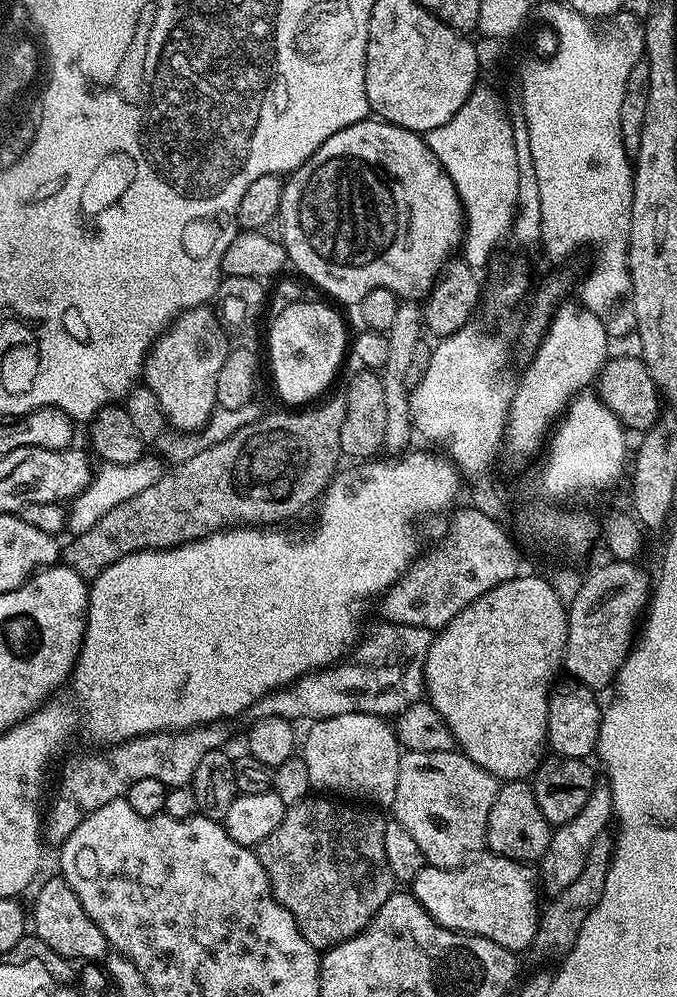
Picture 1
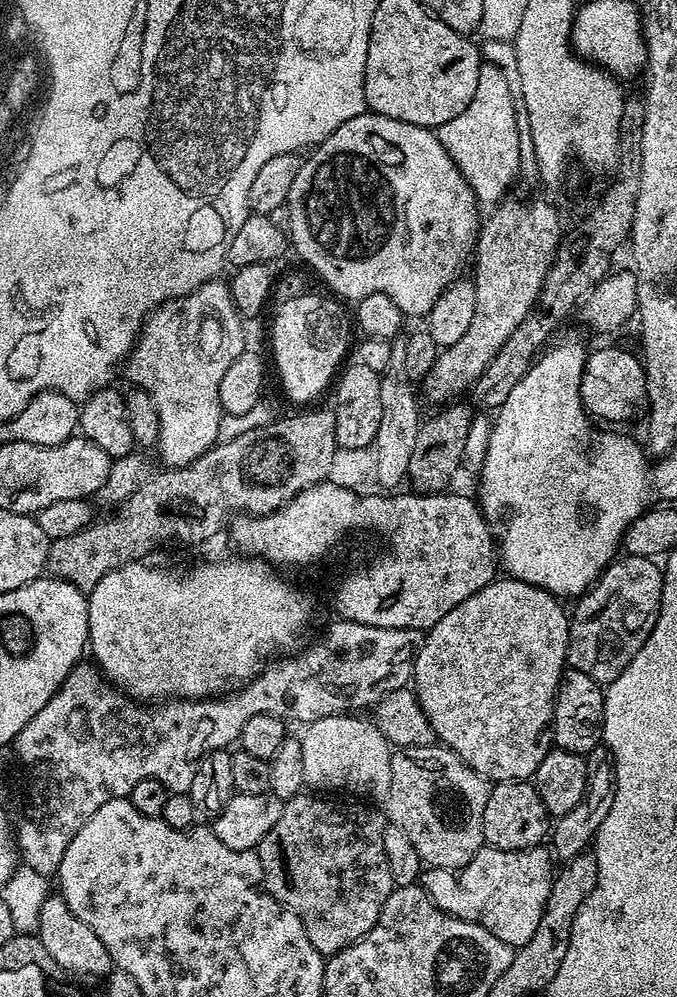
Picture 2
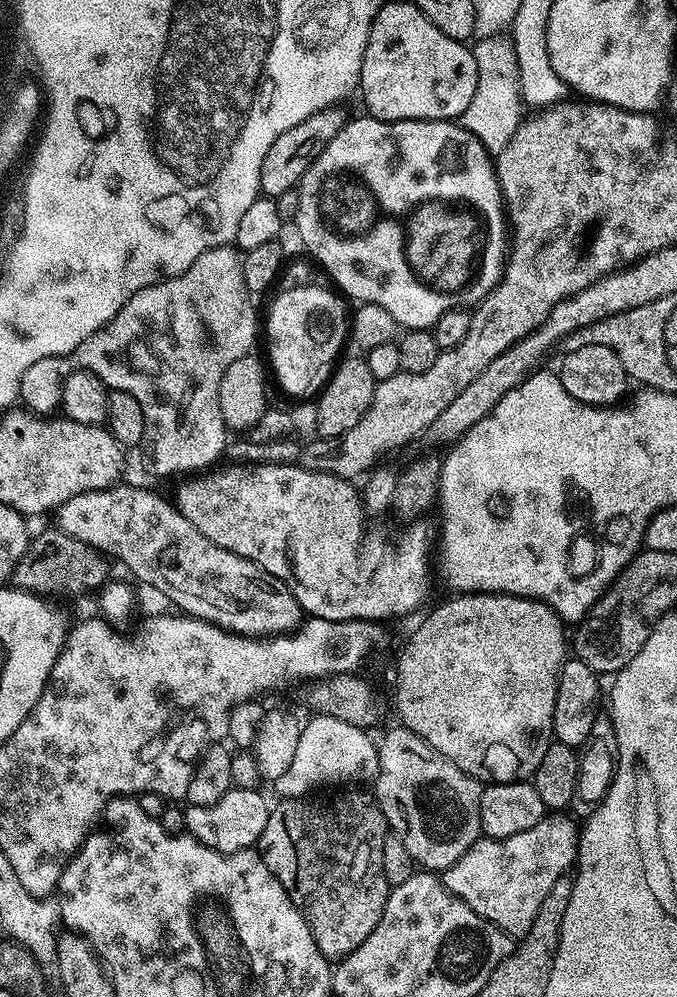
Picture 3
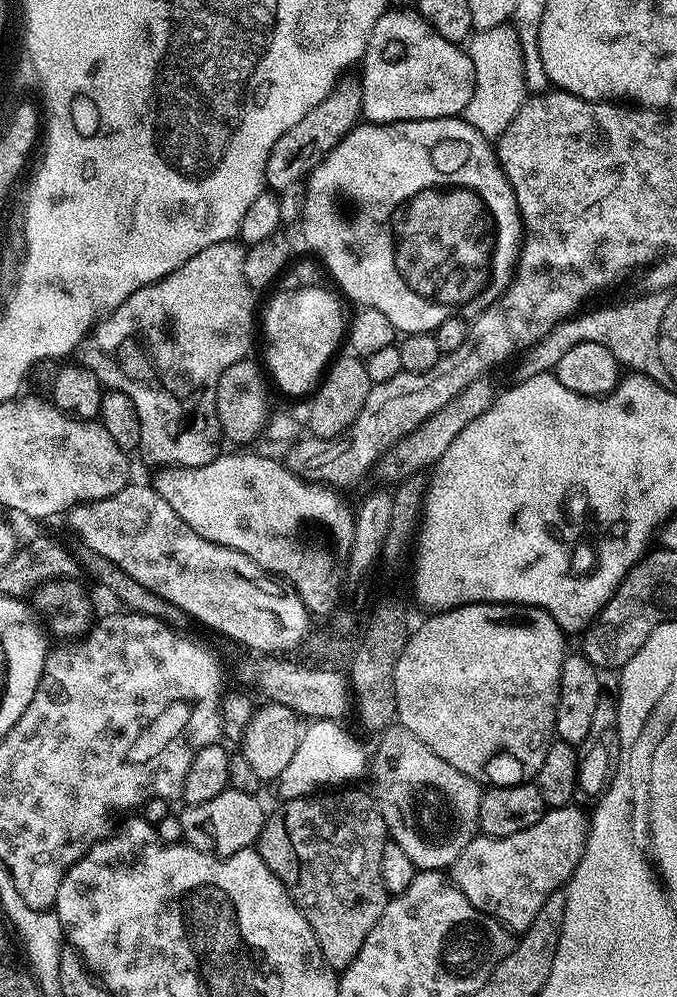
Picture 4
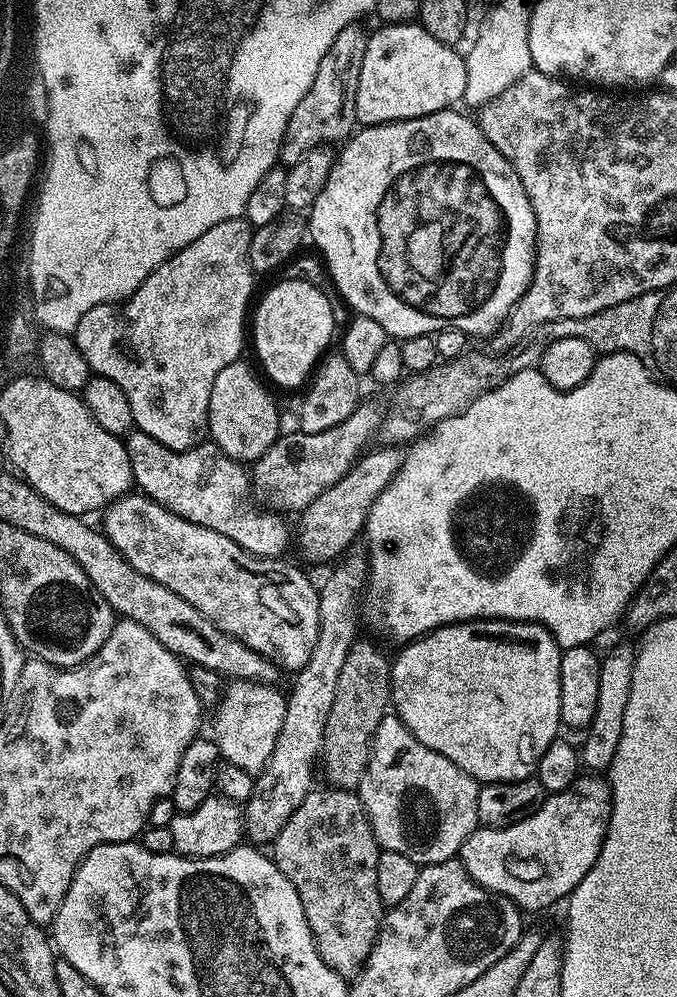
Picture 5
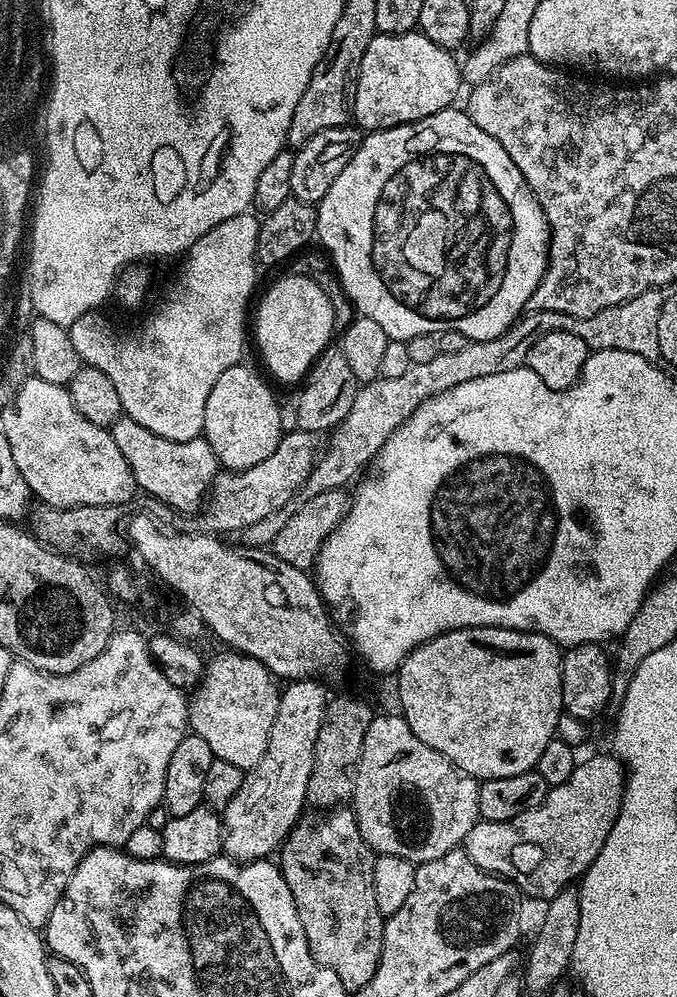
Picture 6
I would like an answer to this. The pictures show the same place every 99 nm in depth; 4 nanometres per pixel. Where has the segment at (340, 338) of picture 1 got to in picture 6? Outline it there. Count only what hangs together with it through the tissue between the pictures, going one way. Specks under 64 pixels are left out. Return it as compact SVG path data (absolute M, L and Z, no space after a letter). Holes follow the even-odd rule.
M284 274L281 280L276 280L268 288L268 293L260 300L260 305L254 308L254 324L256 320L256 344L264 355L264 364L280 380L303 381L308 369L312 367L321 352L329 347L331 336L334 336L332 323L334 310L330 306L330 298L310 278Z

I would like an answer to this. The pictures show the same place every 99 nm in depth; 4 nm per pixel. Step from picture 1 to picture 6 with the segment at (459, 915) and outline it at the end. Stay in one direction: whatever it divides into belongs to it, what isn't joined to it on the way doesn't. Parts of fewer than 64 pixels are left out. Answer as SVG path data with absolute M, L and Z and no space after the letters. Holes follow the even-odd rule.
M615 755L581 759L574 774L570 774L566 782L551 785L546 798L541 804L534 806L534 810L526 810L526 814L518 814L518 818L506 822L477 822L464 839L463 851L467 852L468 857L482 870L512 881L525 897L537 896L541 902L550 901L563 888L579 881L584 871L594 862L594 858L598 858L598 850L602 850L620 813L625 783L626 769Z

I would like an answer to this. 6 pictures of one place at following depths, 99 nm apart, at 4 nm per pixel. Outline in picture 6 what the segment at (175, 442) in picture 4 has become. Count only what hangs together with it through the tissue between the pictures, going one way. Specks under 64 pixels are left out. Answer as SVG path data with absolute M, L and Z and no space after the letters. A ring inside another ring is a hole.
M251 211L238 214L234 218L226 218L226 222L218 222L218 226L214 226L214 230L210 230L206 234L202 234L202 238L198 238L188 249L183 257L184 265L180 268L180 277L176 280L176 285L172 288L168 300L164 300L152 313L148 316L148 321L144 324L144 329L140 332L140 337L135 340L132 336L120 332L115 336L112 333L112 324L103 316L103 311L97 310L82 314L82 318L78 318L68 328L70 334L70 342L74 342L74 350L78 350L81 361L89 368L97 368L102 370L102 374L106 374L106 378L110 378L110 382L114 382L114 390L118 390L118 398L124 407L123 415L128 416L134 422L138 422L138 426L146 426L146 430L150 430L154 434L158 434L162 438L170 438L176 442L186 442L187 440L195 440L203 433L204 419L206 418L206 398L210 398L210 390L214 390L214 382L218 382L218 378L222 378L222 374L226 374L226 370L230 370L230 366L241 363L244 357L244 323L250 320L250 304L248 308L248 299L252 296L252 291L256 288L256 268L258 269L258 261L256 259L256 247L258 246L258 234L260 233L260 225L262 223L259 215L252 216Z

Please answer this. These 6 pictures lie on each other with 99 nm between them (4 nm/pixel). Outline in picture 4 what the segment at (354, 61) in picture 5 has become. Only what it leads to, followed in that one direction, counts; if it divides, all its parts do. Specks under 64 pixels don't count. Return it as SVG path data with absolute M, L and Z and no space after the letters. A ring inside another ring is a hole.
M341 75L332 93L322 98L322 102L318 102L318 106L314 106L314 110L310 110L310 114L302 118L302 122L290 126L290 130L286 130L286 134L282 134L278 142L274 142L274 150L270 150L270 158L266 158L264 175L265 185L269 189L281 190L297 185L324 161L324 155L331 152L334 146L338 146L338 142L345 134L357 127L364 110L362 86L359 75L348 75Z

